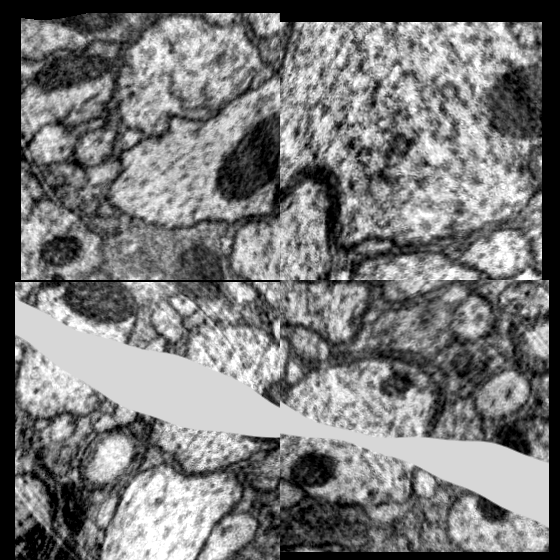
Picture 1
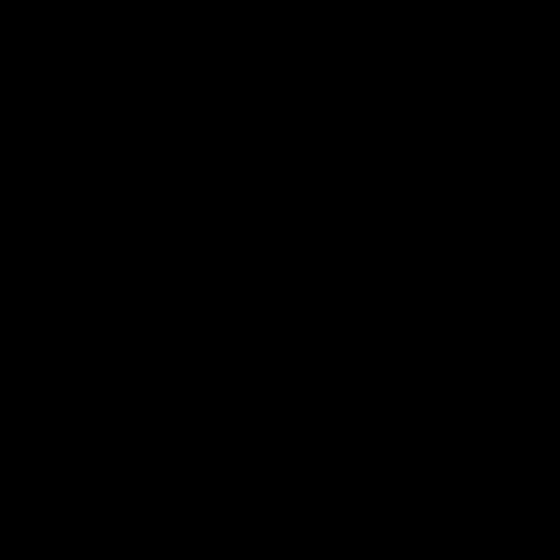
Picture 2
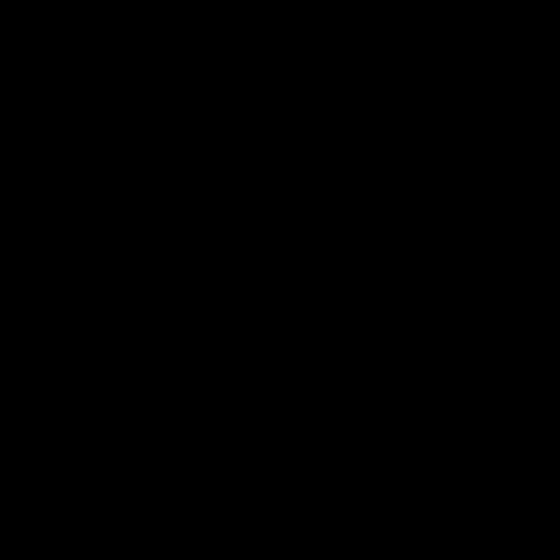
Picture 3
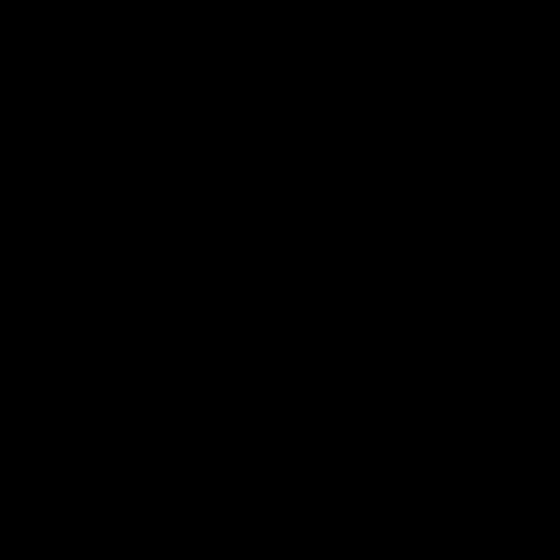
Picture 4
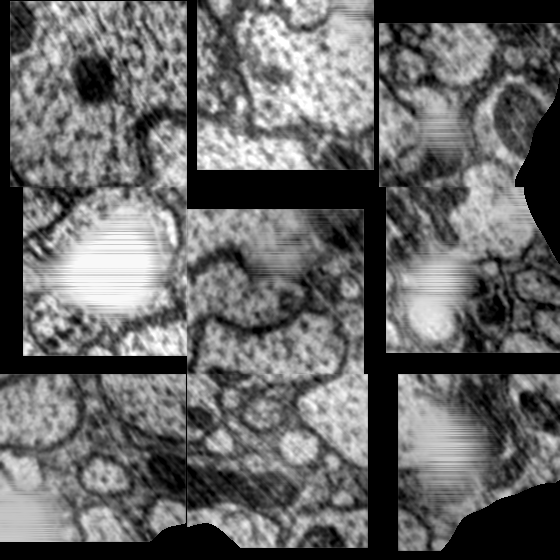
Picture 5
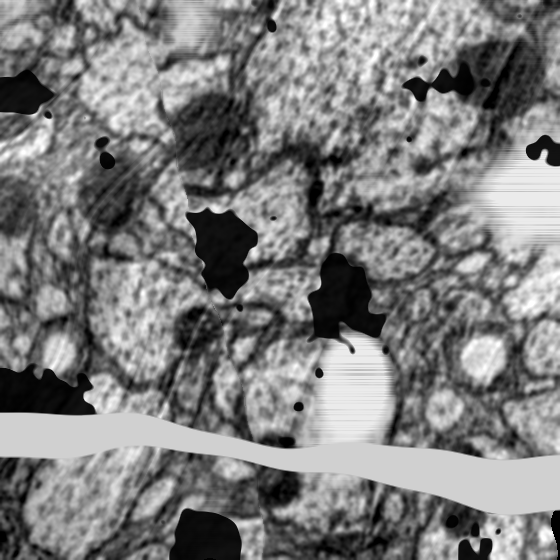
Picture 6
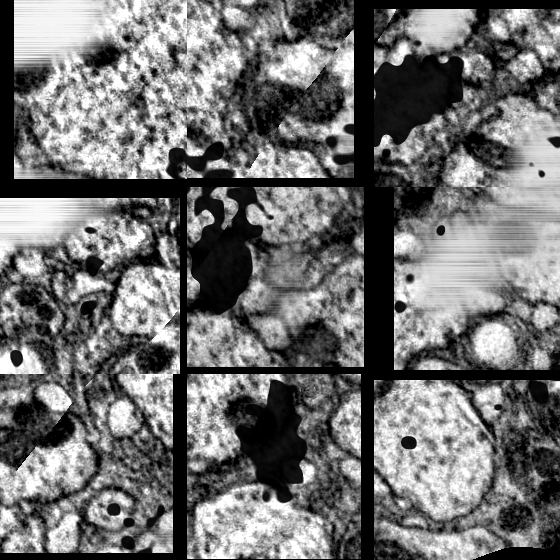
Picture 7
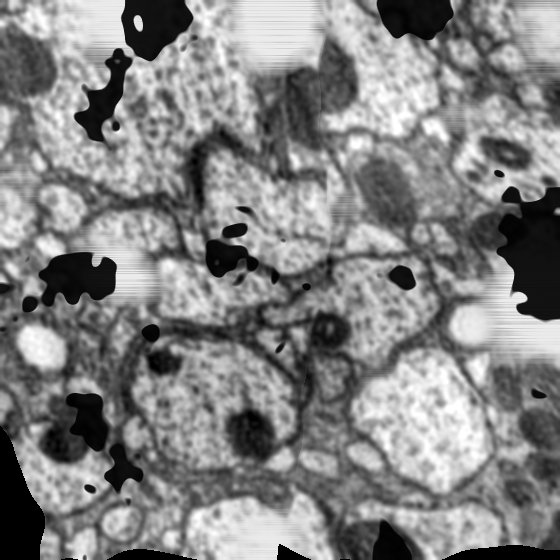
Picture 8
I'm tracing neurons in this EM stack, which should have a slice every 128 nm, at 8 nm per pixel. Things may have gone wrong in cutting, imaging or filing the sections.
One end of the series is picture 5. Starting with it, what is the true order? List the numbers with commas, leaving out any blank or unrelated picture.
5, 1, 6, 8, 7

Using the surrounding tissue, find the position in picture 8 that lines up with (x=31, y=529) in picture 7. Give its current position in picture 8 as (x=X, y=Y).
(x=50, y=545)

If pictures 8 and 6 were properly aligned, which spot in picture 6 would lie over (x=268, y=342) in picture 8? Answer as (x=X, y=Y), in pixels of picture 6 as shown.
(x=249, y=338)

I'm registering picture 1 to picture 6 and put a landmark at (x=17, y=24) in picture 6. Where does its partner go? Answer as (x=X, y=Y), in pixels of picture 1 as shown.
(x=47, y=134)

